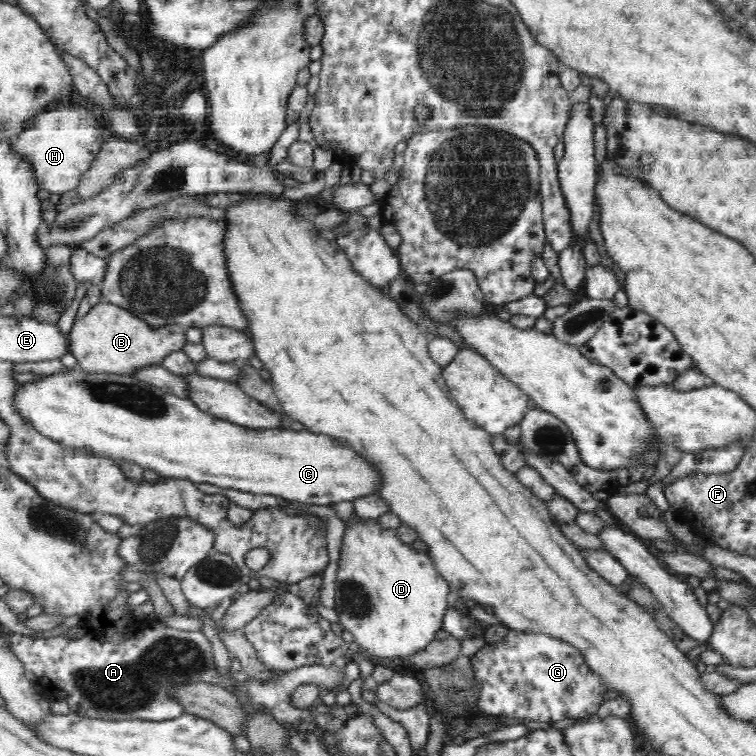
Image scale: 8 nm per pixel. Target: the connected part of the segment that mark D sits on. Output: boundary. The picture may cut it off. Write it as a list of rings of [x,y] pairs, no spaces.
[[[360,520],[346,528],[342,552],[339,554],[338,577],[336,579],[334,610],[338,612],[338,623],[343,630],[354,635],[354,641],[370,655],[370,660],[409,659],[437,638],[443,628],[443,616],[448,610],[453,595],[444,577],[437,572],[432,558],[410,548],[401,541],[397,530],[384,530],[373,520]]]

